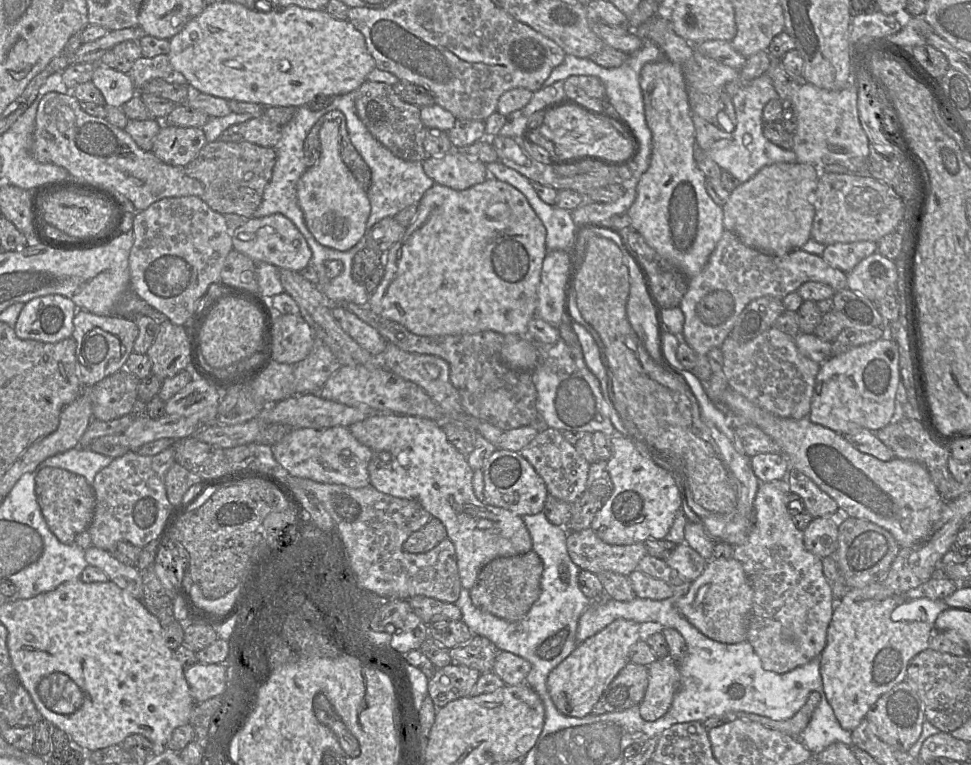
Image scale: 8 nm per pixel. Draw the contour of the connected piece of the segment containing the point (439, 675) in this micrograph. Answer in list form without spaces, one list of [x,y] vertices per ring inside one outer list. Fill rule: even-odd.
[[[463,665],[437,668],[428,681],[429,696],[437,708],[442,708],[453,700],[470,696],[480,675],[478,670]]]

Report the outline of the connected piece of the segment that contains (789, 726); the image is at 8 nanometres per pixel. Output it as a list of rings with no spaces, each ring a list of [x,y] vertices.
[[[811,692],[805,705],[794,715],[794,717],[784,721],[775,721],[764,716],[746,712],[738,712],[734,714],[733,717],[757,722],[767,728],[780,731],[794,738],[799,738],[807,727],[819,702],[820,694],[818,692]]]

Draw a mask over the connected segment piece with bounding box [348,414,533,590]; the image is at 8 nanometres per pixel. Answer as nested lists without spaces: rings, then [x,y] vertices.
[[[399,414],[373,416],[350,425],[351,434],[372,450],[370,484],[379,492],[415,500],[439,519],[452,541],[462,588],[470,590],[482,568],[499,557],[532,551],[532,539],[522,517],[479,500],[473,490],[474,470],[447,439],[441,423]]]

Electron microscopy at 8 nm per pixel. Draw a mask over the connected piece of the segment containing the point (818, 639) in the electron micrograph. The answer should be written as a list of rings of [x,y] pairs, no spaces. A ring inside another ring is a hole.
[[[785,478],[760,484],[754,500],[753,526],[746,542],[734,546],[732,556],[742,564],[753,588],[746,641],[760,657],[763,669],[777,674],[792,671],[821,655],[835,607],[832,586],[823,574],[822,559],[806,549],[803,532],[797,528],[787,510],[786,496],[789,492]]]

